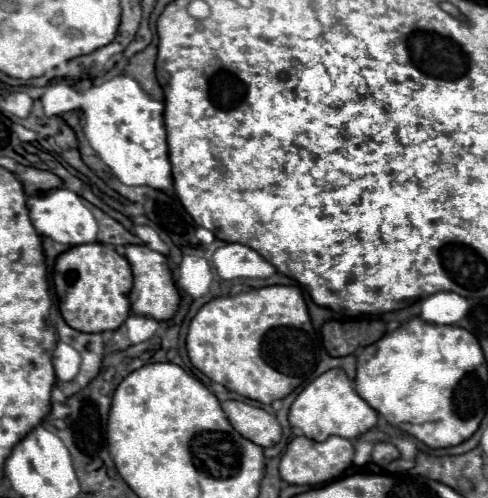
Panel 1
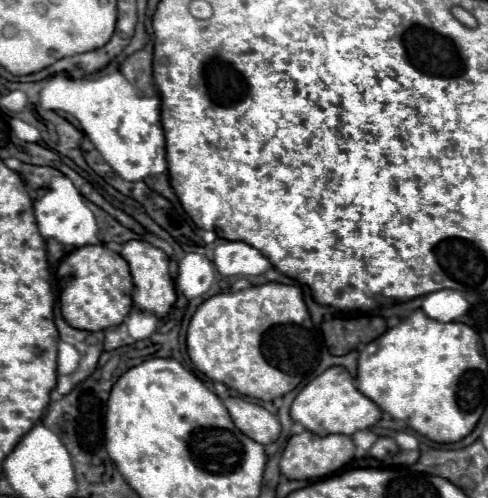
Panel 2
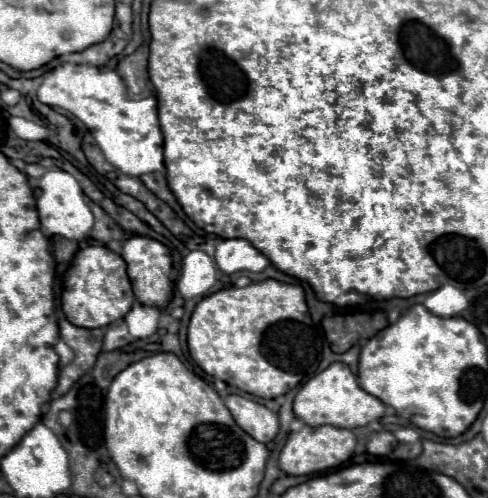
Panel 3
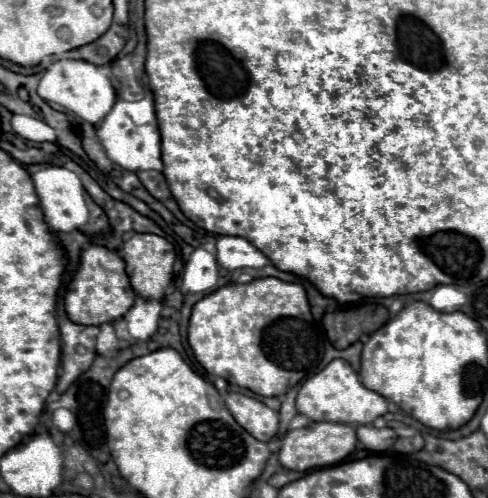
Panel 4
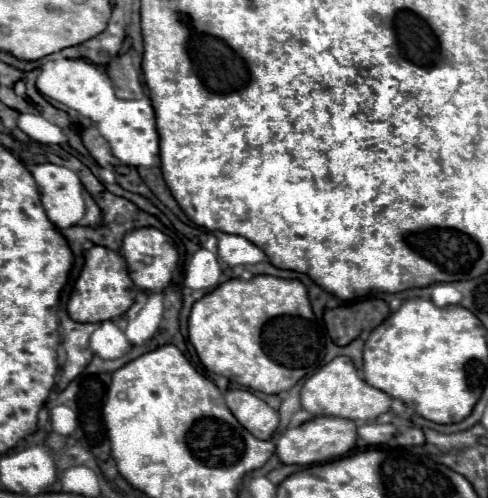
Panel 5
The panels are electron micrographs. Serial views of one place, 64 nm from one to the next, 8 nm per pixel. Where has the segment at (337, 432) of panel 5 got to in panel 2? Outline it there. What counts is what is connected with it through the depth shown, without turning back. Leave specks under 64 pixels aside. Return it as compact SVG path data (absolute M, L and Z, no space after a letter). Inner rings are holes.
M304 430L288 440L282 458L280 458L280 472L290 480L320 480L350 464L354 458L354 442L350 436L344 434L328 434L316 436L314 432Z

